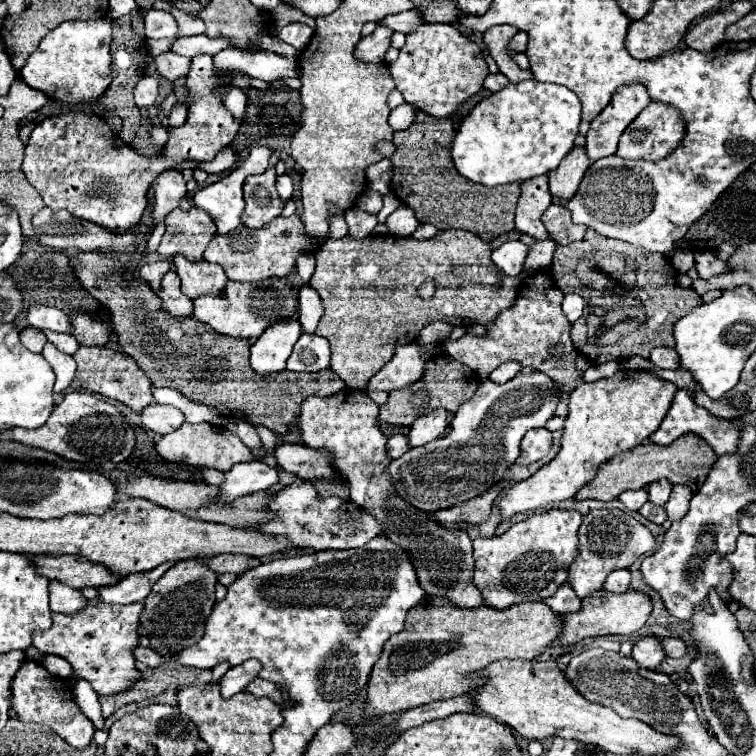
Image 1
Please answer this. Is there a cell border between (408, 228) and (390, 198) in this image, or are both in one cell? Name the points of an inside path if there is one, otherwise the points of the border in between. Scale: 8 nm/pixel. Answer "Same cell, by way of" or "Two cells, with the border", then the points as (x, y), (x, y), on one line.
Two cells, with the border (385, 224), (388, 215), (394, 213), (402, 204)

